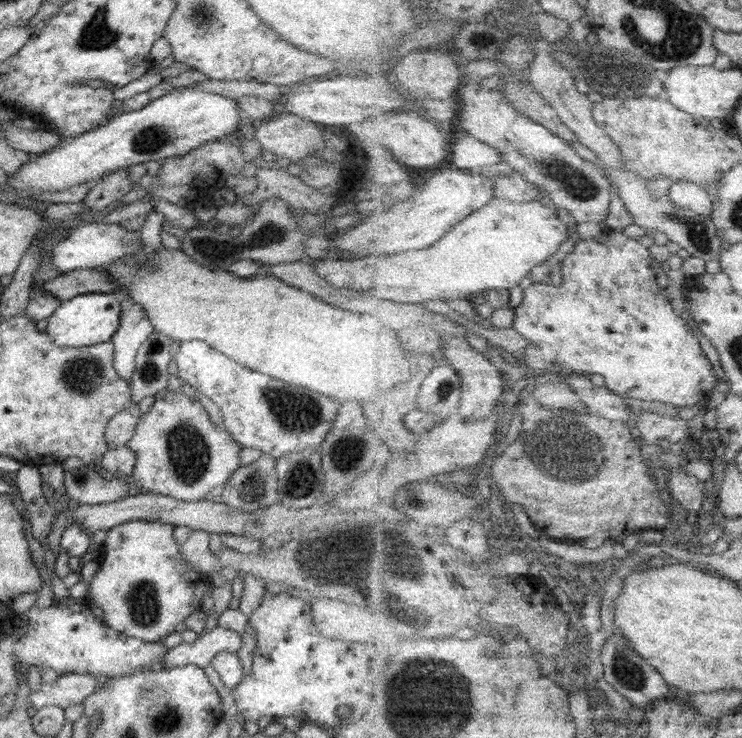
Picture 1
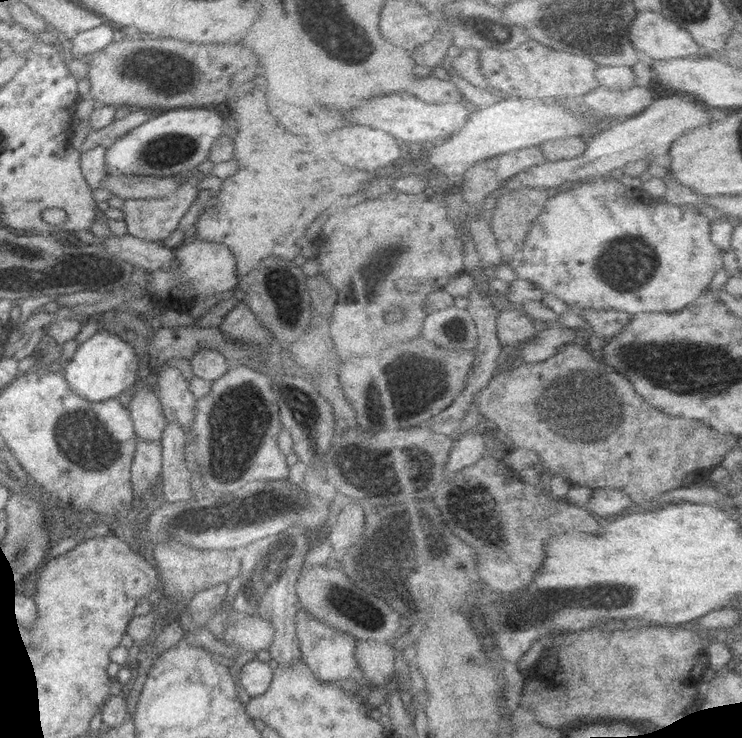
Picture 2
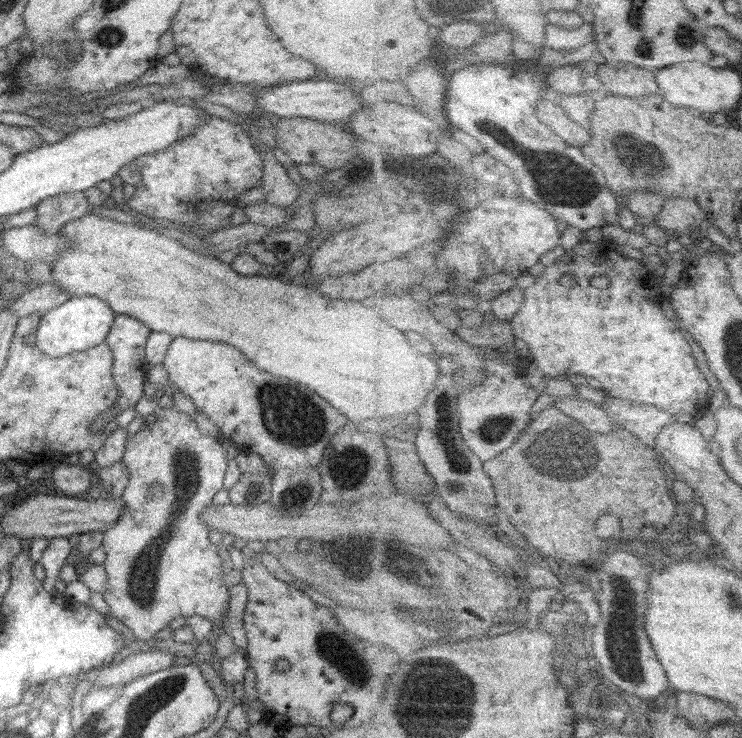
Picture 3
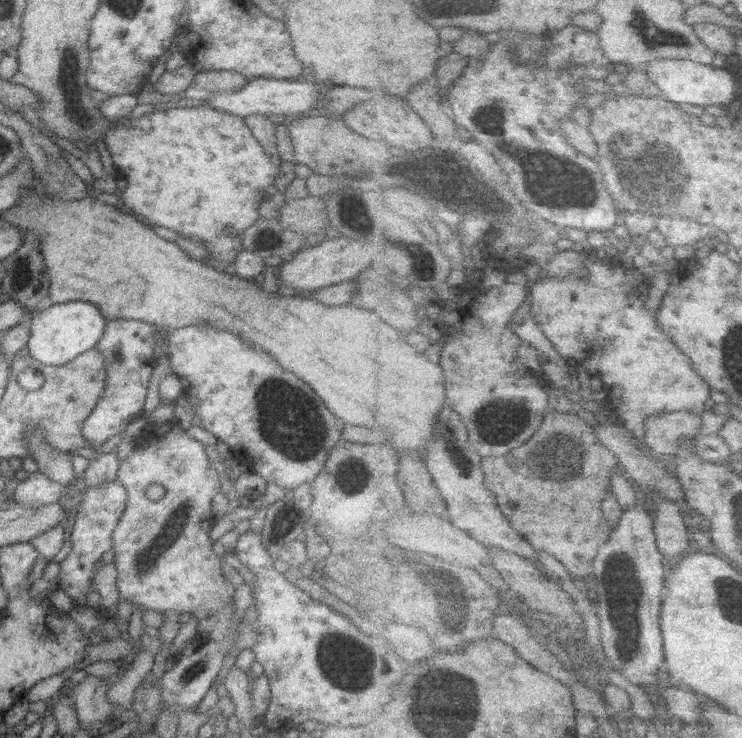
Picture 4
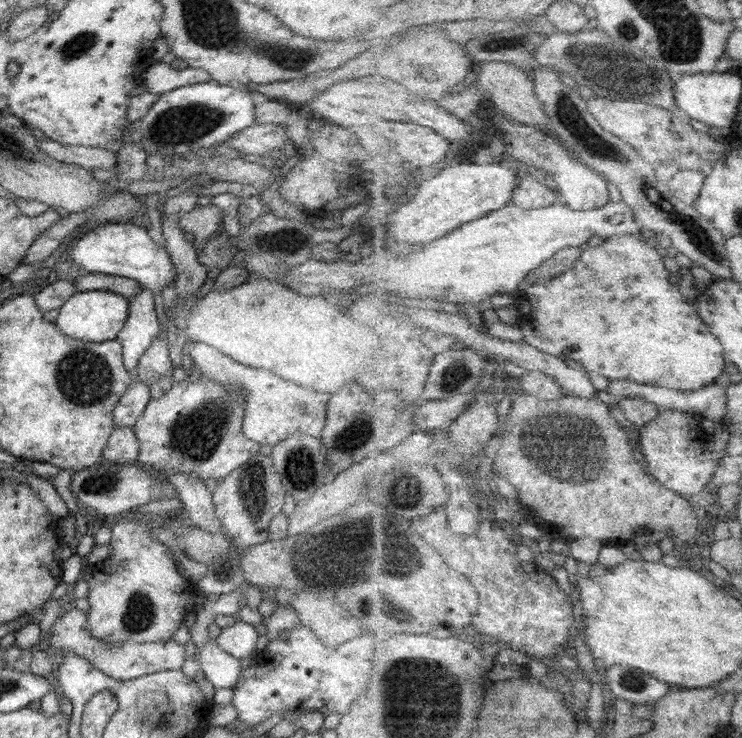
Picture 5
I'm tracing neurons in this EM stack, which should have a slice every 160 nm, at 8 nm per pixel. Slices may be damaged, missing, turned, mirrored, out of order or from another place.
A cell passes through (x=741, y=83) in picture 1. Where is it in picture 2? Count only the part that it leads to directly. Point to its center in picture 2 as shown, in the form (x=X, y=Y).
(x=662, y=38)

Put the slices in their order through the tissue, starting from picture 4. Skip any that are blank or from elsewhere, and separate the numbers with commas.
4, 3, 1, 5, 2

